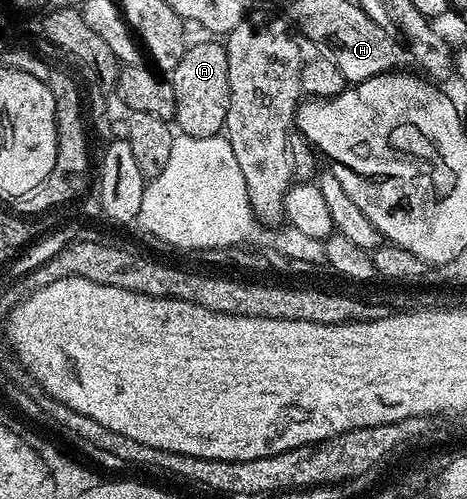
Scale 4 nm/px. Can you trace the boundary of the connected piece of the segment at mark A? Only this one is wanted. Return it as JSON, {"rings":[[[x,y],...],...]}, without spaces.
{"rings":[[[209,40],[213,41],[190,44],[183,59],[179,59],[179,67],[175,67],[171,74],[175,97],[172,120],[178,125],[176,128],[187,137],[216,137],[224,130],[227,119],[227,51],[220,40]]]}

